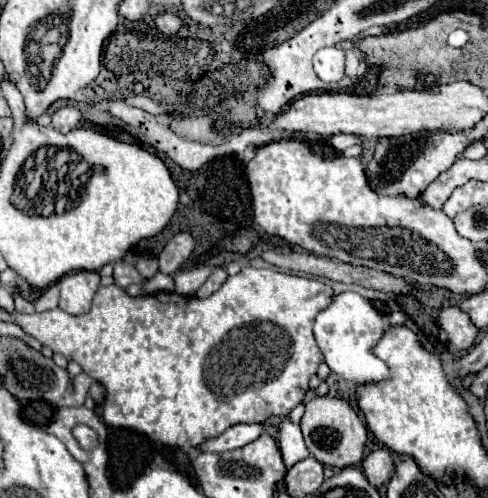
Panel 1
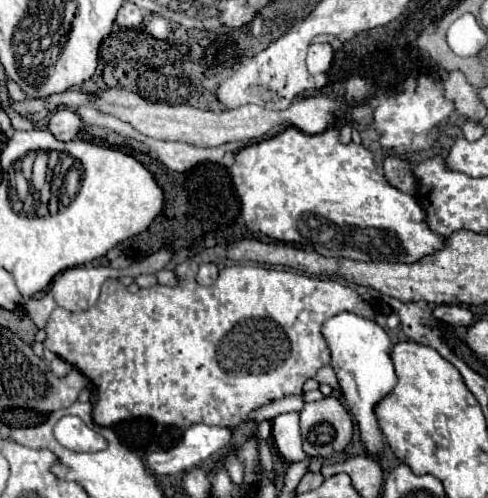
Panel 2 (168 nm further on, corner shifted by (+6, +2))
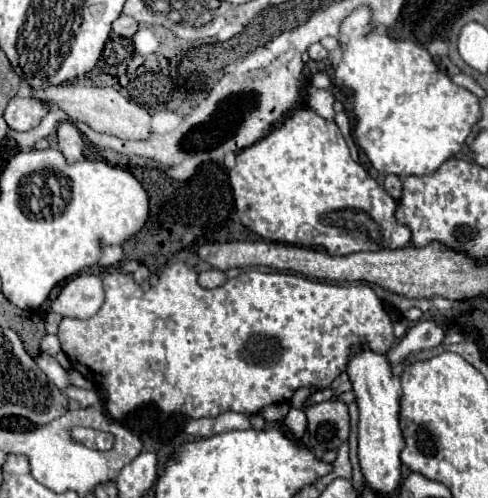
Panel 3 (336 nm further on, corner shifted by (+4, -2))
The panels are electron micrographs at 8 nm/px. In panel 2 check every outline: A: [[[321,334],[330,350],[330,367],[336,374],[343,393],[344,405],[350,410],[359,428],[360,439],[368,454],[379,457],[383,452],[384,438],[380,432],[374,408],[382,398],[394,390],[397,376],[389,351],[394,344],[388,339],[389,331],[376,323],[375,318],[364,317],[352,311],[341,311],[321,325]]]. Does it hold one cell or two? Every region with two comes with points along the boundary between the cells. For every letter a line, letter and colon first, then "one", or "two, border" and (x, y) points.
A: one

